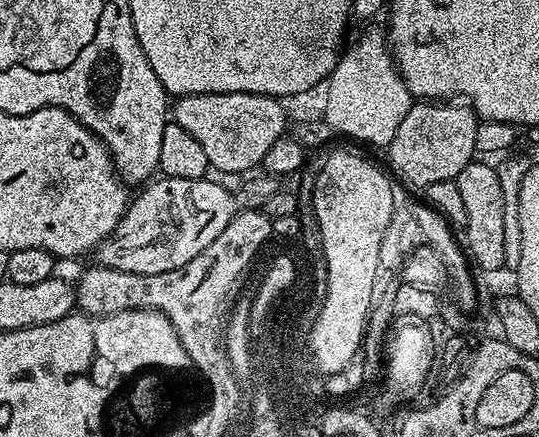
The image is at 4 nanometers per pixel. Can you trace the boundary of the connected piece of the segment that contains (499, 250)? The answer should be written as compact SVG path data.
M481 160L471 161L468 167L464 167L464 171L460 171L456 180L460 196L464 198L464 208L468 211L464 226L464 245L468 250L469 260L479 270L482 268L483 274L494 275L497 269L501 270L504 266L504 191L500 191L497 168L493 164L485 165Z

